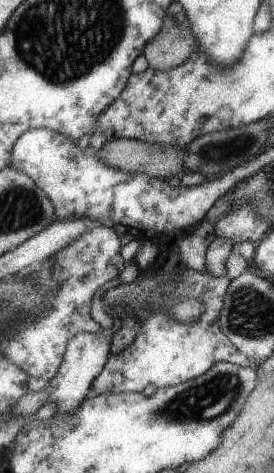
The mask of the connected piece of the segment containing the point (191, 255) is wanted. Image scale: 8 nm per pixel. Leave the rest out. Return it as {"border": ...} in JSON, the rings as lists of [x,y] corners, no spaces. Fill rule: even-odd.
{"border":[[[207,216],[193,232],[189,232],[188,235],[178,240],[178,251],[187,268],[207,273],[205,254],[207,254],[209,244],[215,240],[217,221],[213,220],[213,216],[211,218]]]}

